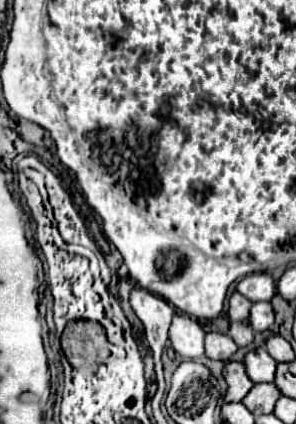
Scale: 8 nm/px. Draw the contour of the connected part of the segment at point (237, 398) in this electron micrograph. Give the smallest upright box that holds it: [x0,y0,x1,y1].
[223,362,253,402]

